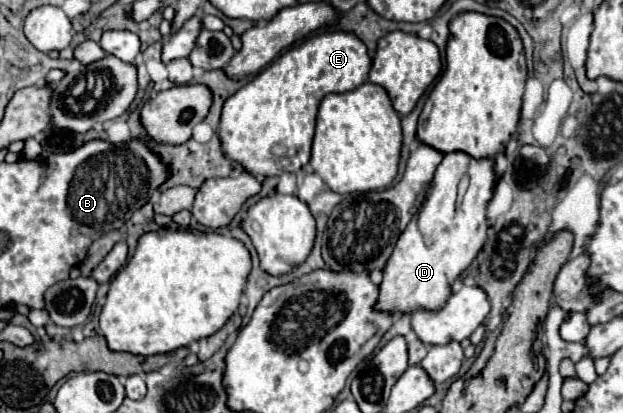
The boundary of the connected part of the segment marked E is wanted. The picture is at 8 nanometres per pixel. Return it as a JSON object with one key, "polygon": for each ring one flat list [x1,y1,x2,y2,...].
{"polygon":[[326,31,276,57,244,87,226,99,218,137,226,157,244,165,256,177,280,175,300,151,310,155,318,105,328,93,344,93,368,79,372,59,366,45,348,31]]}

